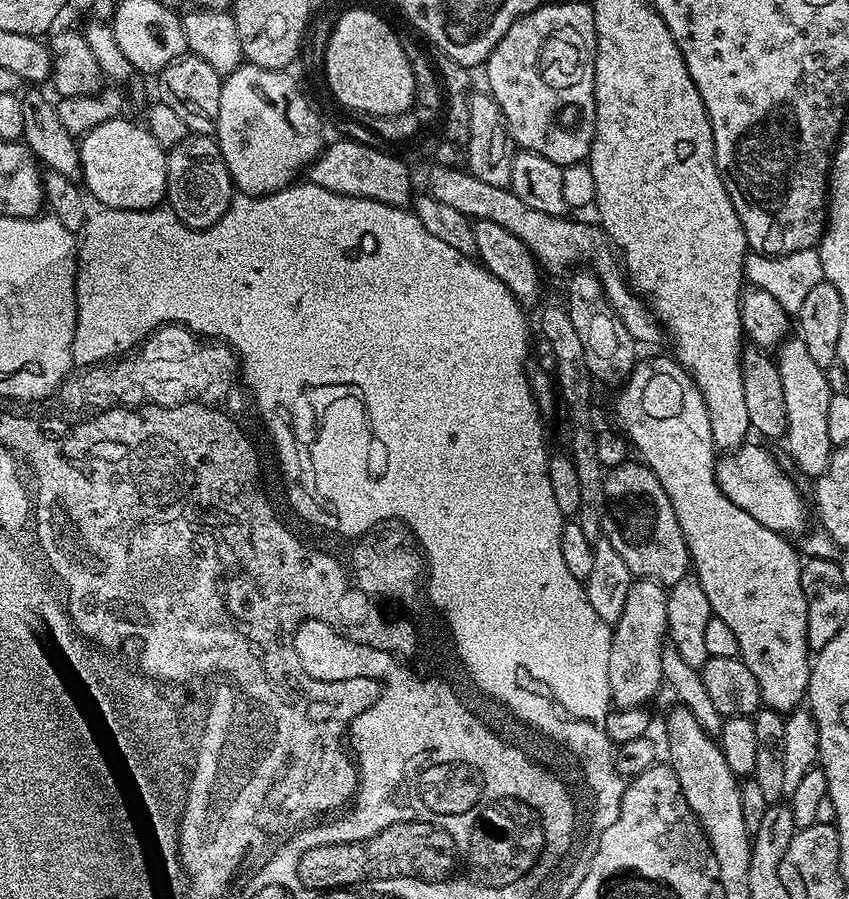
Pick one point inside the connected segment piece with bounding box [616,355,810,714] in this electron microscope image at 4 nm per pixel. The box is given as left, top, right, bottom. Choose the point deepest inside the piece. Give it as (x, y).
(752, 576)

